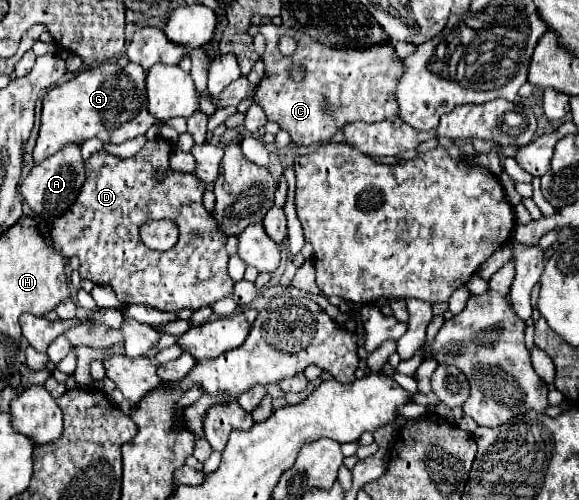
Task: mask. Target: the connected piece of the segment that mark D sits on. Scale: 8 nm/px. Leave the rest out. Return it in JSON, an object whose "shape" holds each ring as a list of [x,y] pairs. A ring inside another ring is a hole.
{"shape":[[[163,138],[149,140],[133,158],[117,158],[107,152],[95,152],[85,164],[85,184],[75,200],[75,204],[51,226],[53,246],[65,256],[77,256],[81,262],[81,278],[93,284],[111,286],[123,304],[147,304],[163,312],[179,312],[183,308],[199,310],[211,306],[215,300],[233,294],[233,280],[227,274],[227,252],[225,236],[217,230],[215,220],[203,208],[201,198],[205,184],[193,174],[181,174],[169,168],[171,144]],[[163,174],[161,180],[155,176]],[[149,220],[171,220],[179,226],[179,242],[165,252],[155,252],[147,248],[139,238],[139,226]]]}

